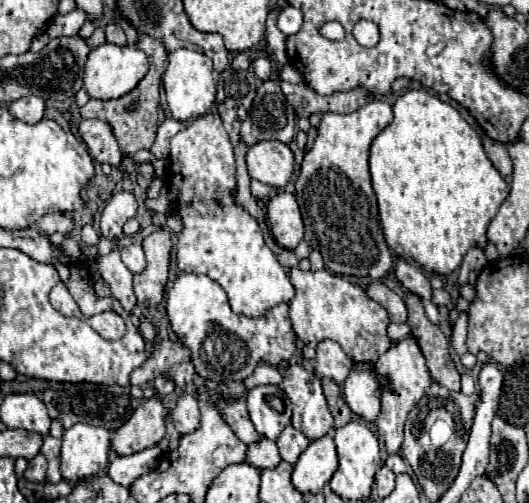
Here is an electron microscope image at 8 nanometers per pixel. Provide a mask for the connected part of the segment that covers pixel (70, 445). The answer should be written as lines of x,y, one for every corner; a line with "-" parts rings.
75,424
63,434
61,476
65,482
77,484
99,476
109,464
111,432
105,428

